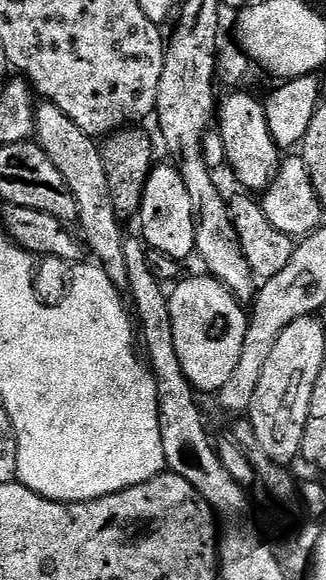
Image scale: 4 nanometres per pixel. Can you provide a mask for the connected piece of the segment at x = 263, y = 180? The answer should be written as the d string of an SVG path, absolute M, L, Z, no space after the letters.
M245 92L224 97L219 108L219 128L221 140L225 143L225 152L240 182L251 190L266 191L272 186L283 163L282 149L277 147L269 129L269 119L265 113L265 104Z

